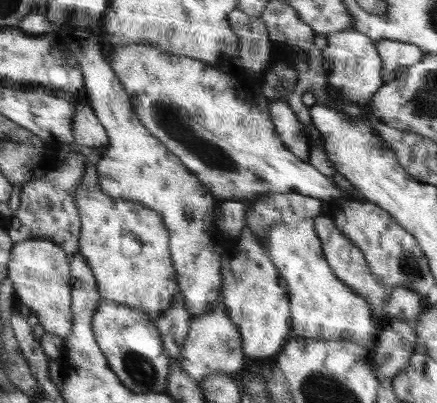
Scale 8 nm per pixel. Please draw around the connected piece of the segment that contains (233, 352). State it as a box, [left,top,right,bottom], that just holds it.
[179,300,246,385]

